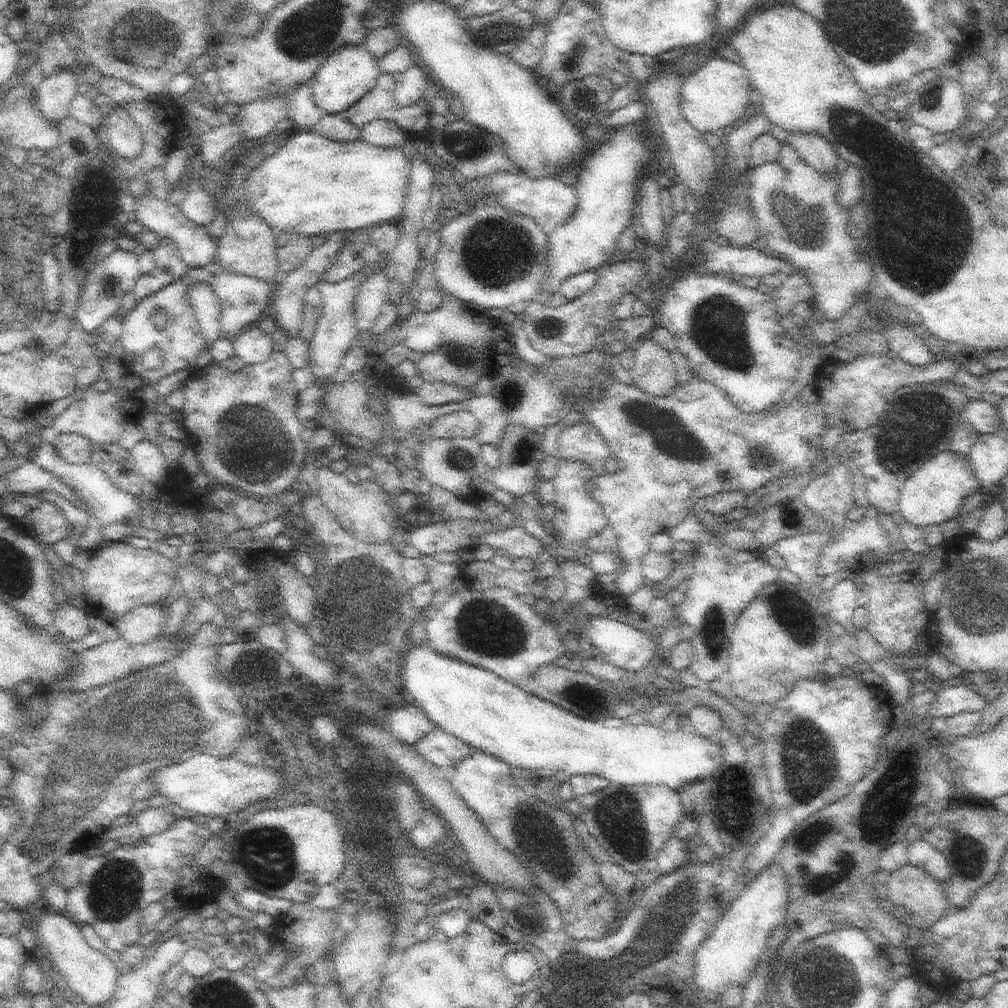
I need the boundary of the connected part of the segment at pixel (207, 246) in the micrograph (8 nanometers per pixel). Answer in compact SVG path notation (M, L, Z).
M142 196L136 202L136 219L148 226L150 231L156 232L158 237L171 239L177 243L181 260L186 266L204 268L208 264L218 262L218 239L208 234L207 226L200 226L184 216L179 206L174 206L169 200L160 200L156 196Z

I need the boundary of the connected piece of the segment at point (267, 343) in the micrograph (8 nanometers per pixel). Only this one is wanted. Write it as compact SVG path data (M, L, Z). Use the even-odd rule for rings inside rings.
M258 324L248 327L233 344L235 355L240 356L246 365L264 363L274 352L271 334L261 330Z

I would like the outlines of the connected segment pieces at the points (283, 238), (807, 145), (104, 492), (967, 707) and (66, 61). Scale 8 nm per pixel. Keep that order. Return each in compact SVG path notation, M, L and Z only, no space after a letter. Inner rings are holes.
M282 232L275 240L278 268L283 277L300 268L313 252L310 238L298 232Z
M788 134L786 142L798 152L802 160L820 174L834 174L838 154L829 140L814 134Z
M41 442L37 449L36 456L33 457L41 468L48 470L50 474L58 476L60 480L64 480L70 488L76 490L76 496L82 498L91 508L94 514L91 515L92 520L99 527L104 527L110 524L125 522L125 519L134 518L134 514L138 514L138 508L150 508L146 499L136 500L132 494L128 494L120 488L116 488L112 484L112 480L100 468L96 468L91 463L85 464L69 464L54 448L54 444Z
M967 684L960 686L937 686L935 703L929 712L931 718L946 717L960 712L978 712L986 710L987 700L973 691Z
M62 28L61 30L64 32L62 38L50 36L36 46L35 60L41 67L43 78L50 76L52 72L56 72L60 68L78 68L76 51L72 50L65 39L65 29Z

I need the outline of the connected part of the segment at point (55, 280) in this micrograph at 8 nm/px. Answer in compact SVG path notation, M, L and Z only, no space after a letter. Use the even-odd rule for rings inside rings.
M46 252L42 261L42 272L39 278L42 284L42 294L48 311L60 310L60 294L62 294L62 270L56 258L56 253Z

